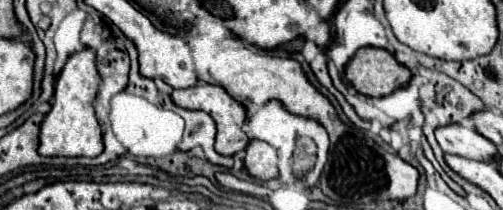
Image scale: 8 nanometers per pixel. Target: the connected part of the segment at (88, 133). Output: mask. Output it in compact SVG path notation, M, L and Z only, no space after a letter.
M90 48L70 54L62 72L56 78L52 110L40 124L40 154L42 156L98 156L104 150L100 124L96 120L92 102L100 84L96 70L96 56Z

